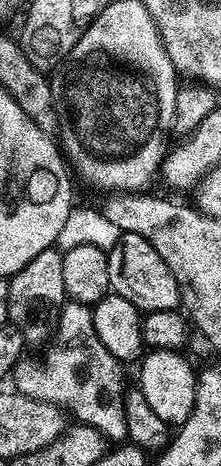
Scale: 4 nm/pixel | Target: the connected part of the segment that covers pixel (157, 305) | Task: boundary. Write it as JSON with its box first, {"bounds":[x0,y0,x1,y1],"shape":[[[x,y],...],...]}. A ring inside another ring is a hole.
{"bounds":[108,234,181,312],"shape":[[[121,234],[113,247],[108,247],[109,289],[112,293],[123,296],[123,300],[131,300],[135,308],[142,312],[159,312],[160,310],[177,310],[181,306],[181,289],[167,264],[163,264],[163,256],[155,252],[155,248],[143,236]]]}

